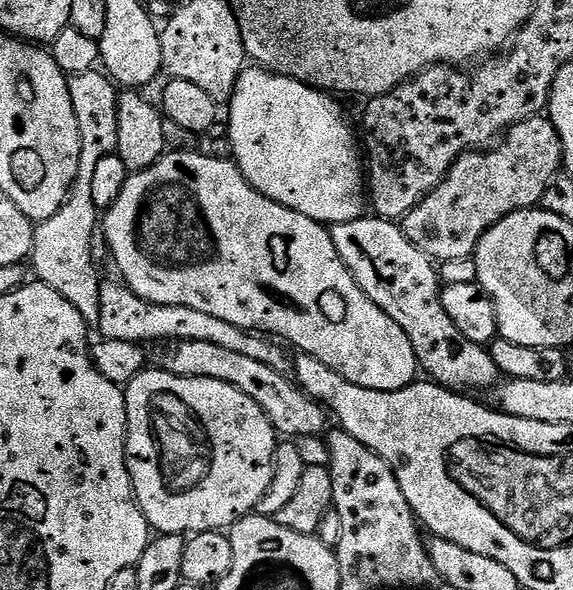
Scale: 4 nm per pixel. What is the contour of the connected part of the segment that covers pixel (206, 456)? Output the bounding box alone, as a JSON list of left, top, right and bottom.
[124,370,278,536]

